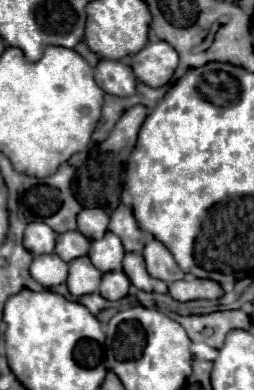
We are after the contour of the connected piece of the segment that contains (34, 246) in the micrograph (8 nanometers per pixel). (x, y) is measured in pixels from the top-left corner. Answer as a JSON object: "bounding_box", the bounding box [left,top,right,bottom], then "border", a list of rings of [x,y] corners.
{"bounding_box":[23,222,57,254],"border":[[[31,222],[25,228],[25,238],[23,238],[23,246],[33,254],[49,254],[55,248],[55,240],[57,234],[45,224],[45,222]]]}

